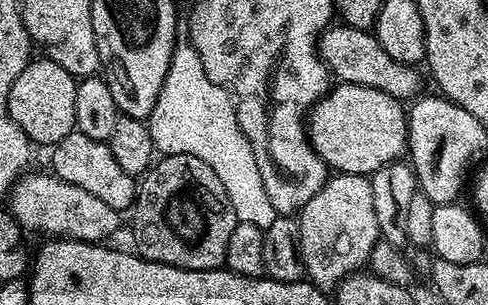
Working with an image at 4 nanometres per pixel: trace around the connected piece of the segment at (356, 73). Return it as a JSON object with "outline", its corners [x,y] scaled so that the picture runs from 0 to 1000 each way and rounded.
{"outline":[[[703,75],[674,82],[656,118],[656,197],[691,269],[766,285],[775,298],[791,298],[791,311],[816,325],[822,338],[842,334],[863,315],[867,295],[861,292],[869,279],[867,259],[861,256],[863,230],[799,193],[799,180],[783,167],[768,105],[750,95],[717,89]]]}

